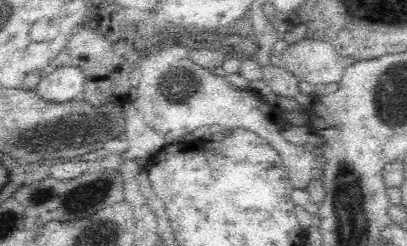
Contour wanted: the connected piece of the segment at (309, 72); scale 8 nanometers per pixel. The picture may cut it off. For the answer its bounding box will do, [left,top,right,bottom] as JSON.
[281,38,349,85]

